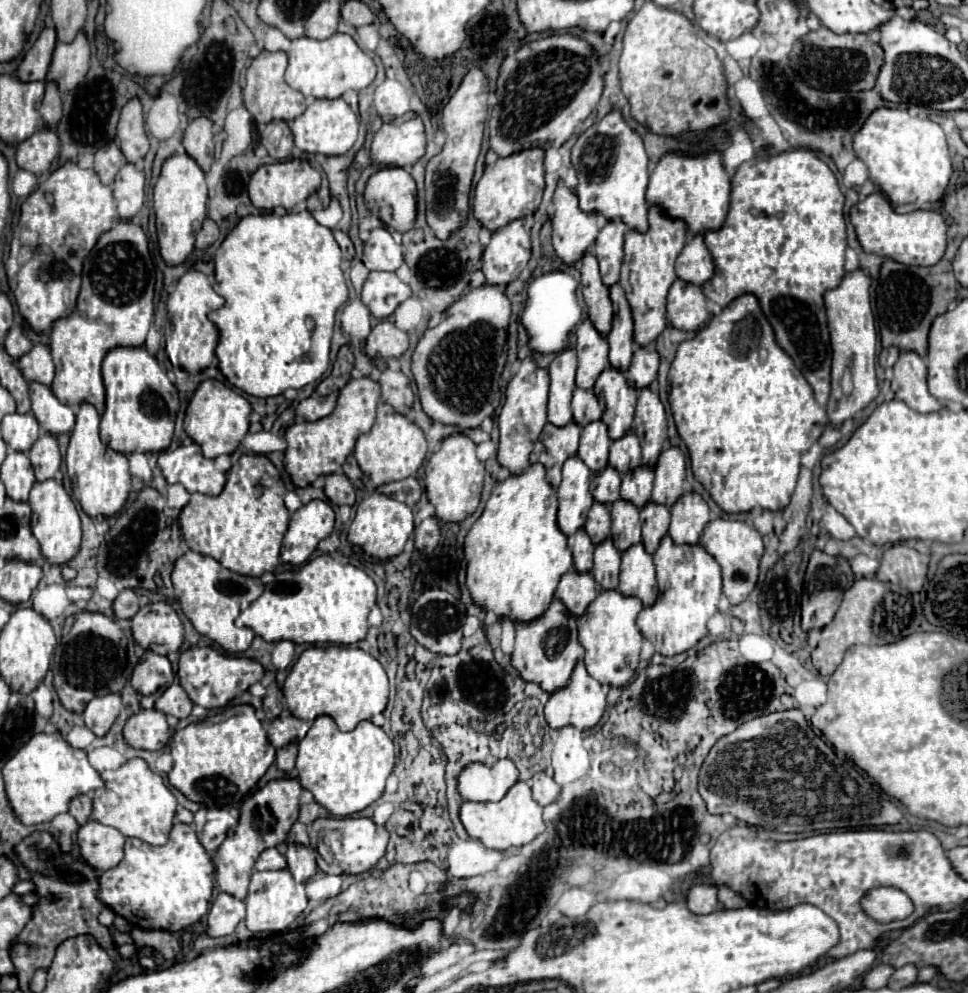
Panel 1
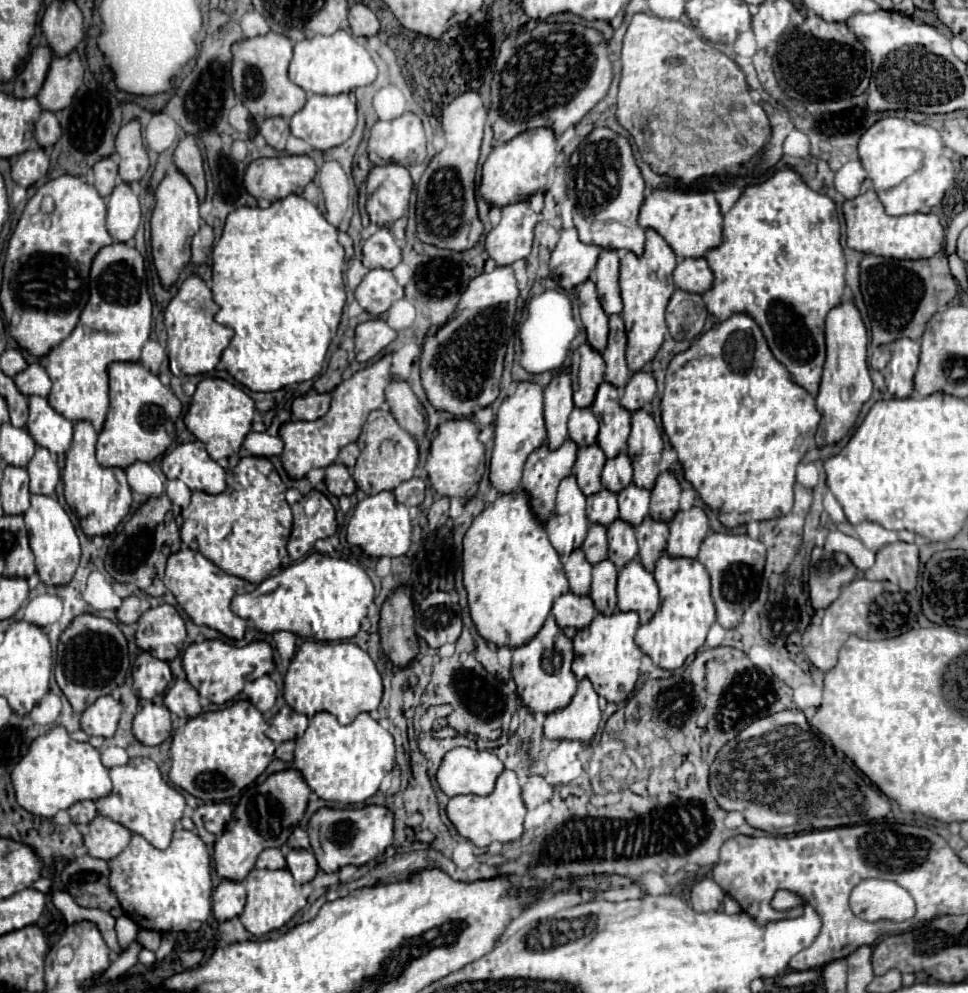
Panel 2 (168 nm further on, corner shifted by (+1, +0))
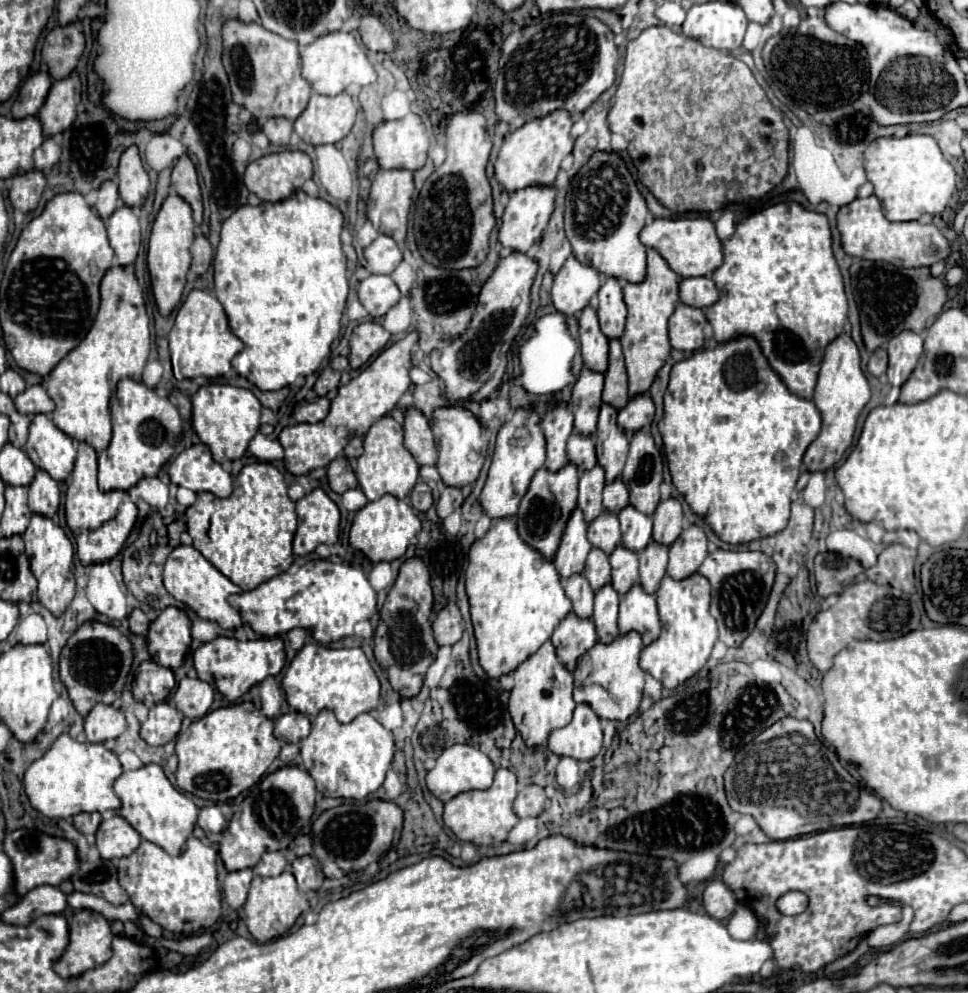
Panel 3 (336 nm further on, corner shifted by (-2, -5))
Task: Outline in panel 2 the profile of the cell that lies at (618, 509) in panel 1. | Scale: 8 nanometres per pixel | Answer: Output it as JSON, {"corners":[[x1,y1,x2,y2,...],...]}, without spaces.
{"corners":[[615,520,609,528,609,560,621,568,633,558,637,558,637,540,635,540,635,530,623,520]]}

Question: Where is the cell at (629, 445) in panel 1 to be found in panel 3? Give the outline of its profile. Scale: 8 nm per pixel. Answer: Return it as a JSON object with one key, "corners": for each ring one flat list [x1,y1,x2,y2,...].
{"corners":[[614,479,604,487,604,507,608,511,620,511,620,507,628,505,628,489,622,479]]}

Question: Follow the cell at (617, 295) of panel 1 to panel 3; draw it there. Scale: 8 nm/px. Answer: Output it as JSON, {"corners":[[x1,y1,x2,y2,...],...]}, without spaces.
{"corners":[[610,339,610,363,604,377,606,383,604,383,602,401,612,403,616,409,624,407,624,403,628,403,628,379,626,379,622,347,618,339]]}

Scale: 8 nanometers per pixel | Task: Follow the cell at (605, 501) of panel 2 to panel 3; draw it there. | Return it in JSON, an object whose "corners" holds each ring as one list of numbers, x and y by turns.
{"corners":[[604,511,600,513,590,525,588,525,588,541,594,547,600,547,604,553,612,553,612,547,616,547,616,543,620,543,620,523,618,523,618,515]]}

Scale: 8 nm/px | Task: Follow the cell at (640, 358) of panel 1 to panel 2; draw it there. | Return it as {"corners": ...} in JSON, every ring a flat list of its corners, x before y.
{"corners":[[641,370,635,372,629,380,629,384,623,390,623,398,621,398,621,406,625,406,625,410,633,412,643,408,645,404,649,404,655,396,657,388,655,388,655,378,653,374]]}

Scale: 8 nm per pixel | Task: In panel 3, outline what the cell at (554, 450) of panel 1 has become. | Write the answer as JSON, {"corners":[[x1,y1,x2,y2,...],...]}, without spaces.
{"corners":[[574,463,564,465,560,471,548,471,546,467,538,469,532,477,532,483,522,497,520,511,518,511,518,531,520,537,530,545,536,547,542,555,548,555,548,559,554,557,564,525,576,507,578,497,578,467]]}

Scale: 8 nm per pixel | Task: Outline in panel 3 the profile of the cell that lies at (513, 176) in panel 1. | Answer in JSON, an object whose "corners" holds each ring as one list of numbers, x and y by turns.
{"corners":[[552,111,552,115,544,119,532,119,524,123,524,127,516,129,514,133,508,133,504,137,504,143,494,163,494,175,500,187,508,193,514,193,532,185,550,187,558,175,562,159,572,151,572,145,574,145,574,141,570,139,572,123,574,123,574,117,568,115,568,111]]}

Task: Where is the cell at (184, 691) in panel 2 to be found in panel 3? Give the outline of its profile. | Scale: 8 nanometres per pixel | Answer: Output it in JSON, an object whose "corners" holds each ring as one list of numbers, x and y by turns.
{"corners":[[184,677,178,687,176,693,172,695,172,705,188,719,200,719,208,713,210,705,214,699,214,691,208,683,200,681,200,679,190,679]]}

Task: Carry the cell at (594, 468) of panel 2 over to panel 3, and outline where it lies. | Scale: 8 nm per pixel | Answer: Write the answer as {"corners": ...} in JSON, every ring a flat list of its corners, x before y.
{"corners":[[600,465,582,471,580,475,580,495,578,495,578,507,584,511,586,521,590,523,600,511,604,511,602,505,602,489,604,489,604,469]]}

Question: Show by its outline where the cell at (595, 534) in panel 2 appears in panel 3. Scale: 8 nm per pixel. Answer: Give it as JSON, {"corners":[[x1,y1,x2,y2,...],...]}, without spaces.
{"corners":[[592,547,590,555,586,559,584,575,588,575,588,581,592,583,594,591,596,591,596,587,602,587,604,583,610,581,610,563,608,563,608,555,602,549]]}

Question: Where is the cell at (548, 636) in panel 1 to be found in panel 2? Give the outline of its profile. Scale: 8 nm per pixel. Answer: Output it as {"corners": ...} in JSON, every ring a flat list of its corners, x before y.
{"corners":[[549,616,539,634,529,644,513,650,511,676,517,684,517,696,521,704,527,706,527,710,533,714,535,712,551,714,555,710,565,708,577,690,577,680,571,672,571,662,573,662,573,644,563,634,563,630,559,630,555,618]]}

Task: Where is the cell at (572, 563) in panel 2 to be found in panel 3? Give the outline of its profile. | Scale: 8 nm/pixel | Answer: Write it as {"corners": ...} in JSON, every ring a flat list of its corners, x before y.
{"corners":[[574,573,568,579,564,579,562,585,564,585,564,591,566,591,568,599,574,605,576,615,590,617,592,607,594,607,594,589,590,587,588,579,582,573]]}

